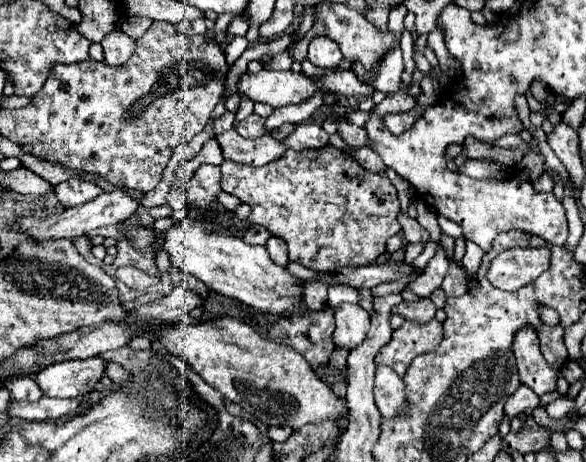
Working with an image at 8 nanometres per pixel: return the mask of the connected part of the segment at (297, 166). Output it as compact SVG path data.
M333 146L309 148L301 152L289 150L283 158L259 168L235 164L233 160L223 160L221 188L251 206L253 214L251 218L247 218L249 224L261 224L271 234L281 236L287 242L289 258L293 262L319 272L373 264L385 252L387 238L395 236L401 230L397 222L397 216L401 212L397 190L389 182L389 178L365 170L351 154Z

